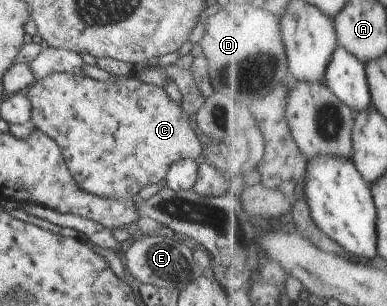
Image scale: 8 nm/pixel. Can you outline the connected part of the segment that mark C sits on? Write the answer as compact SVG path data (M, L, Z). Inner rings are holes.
M50 74L32 83L24 93L30 103L30 128L40 130L58 145L72 180L86 194L106 200L132 199L144 186L162 185L173 162L202 159L205 140L193 118L176 106L162 87L139 82L134 74L106 84L84 76Z

